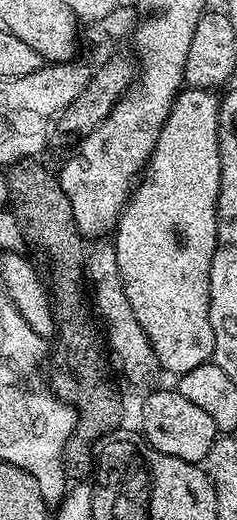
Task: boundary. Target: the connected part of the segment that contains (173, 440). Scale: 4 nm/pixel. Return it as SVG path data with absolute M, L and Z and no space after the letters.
M176 389L170 391L154 391L142 403L141 434L160 453L168 453L168 457L180 457L180 461L201 464L212 449L212 445L220 438L217 425L199 409L192 405L188 397L184 397Z

